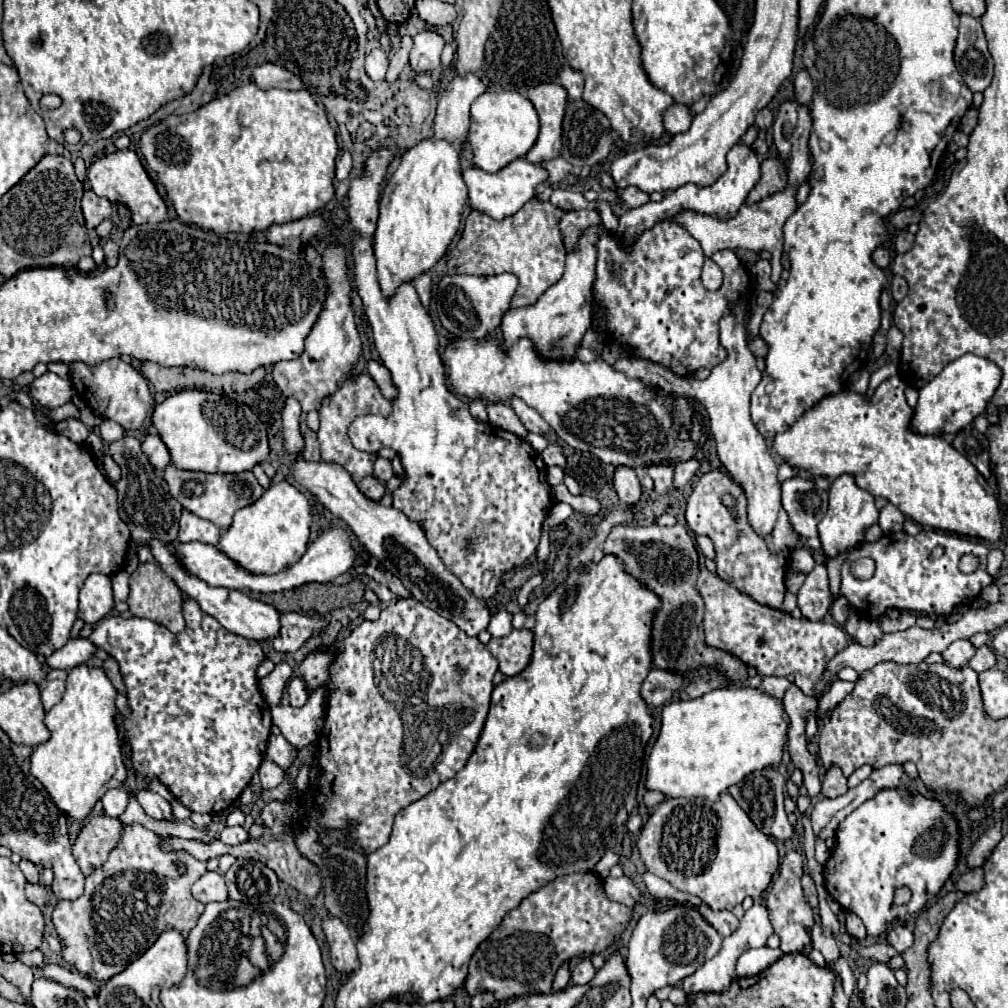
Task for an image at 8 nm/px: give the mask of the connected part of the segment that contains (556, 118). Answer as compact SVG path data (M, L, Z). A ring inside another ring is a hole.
M544 83L528 91L538 117L540 117L540 135L534 147L526 153L528 161L542 163L560 155L562 149L562 117L566 107L566 91L560 85Z

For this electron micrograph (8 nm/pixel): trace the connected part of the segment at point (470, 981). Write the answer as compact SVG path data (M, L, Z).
M574 873L556 877L554 881L550 881L548 885L526 897L516 909L512 909L504 917L502 925L486 941L480 943L480 947L472 955L470 973L464 987L470 997L482 991L490 991L496 995L498 1001L508 1001L512 997L534 995L534 993L550 993L554 973L566 959L582 957L584 953L604 951L614 943L616 933L622 931L628 921L630 921L630 909L626 905L610 901L604 895L602 881L594 873Z

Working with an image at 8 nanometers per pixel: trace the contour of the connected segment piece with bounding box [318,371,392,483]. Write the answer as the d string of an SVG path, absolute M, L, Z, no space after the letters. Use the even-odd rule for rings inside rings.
M350 373L348 379L344 381L344 385L340 385L340 389L328 397L324 397L318 413L320 413L320 429L318 429L318 441L320 441L320 447L322 447L322 459L324 461L336 461L340 463L356 483L362 481L362 477L366 475L372 475L372 465L374 465L374 459L378 457L376 453L364 453L364 451L358 451L350 437L348 437L348 425L356 419L356 417L362 417L362 415L368 415L368 413L374 413L374 415L382 415L382 417L388 417L388 413L392 411L392 403L388 399L382 397L378 385L372 381L370 375L366 373Z

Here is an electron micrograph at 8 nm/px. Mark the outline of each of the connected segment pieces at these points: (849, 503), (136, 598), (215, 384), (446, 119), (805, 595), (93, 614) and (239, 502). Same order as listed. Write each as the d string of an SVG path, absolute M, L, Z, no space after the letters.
M844 473L836 477L830 485L830 505L826 517L818 525L820 541L822 541L822 551L826 557L834 557L840 551L848 547L860 547L864 543L864 531L878 521L878 509L874 505L874 497L860 489L854 481L852 475Z
M140 563L138 569L130 575L128 607L136 617L146 617L150 621L156 621L156 623L168 627L172 633L180 633L184 629L182 591L156 563Z
M144 361L140 367L142 375L148 379L154 391L174 393L182 389L202 389L202 391L246 391L264 379L264 367L244 375L244 373L226 373L226 375L212 375L208 371L190 369L190 367L160 367L156 363Z
M472 73L466 77L454 77L438 95L436 117L432 121L434 139L444 139L462 153L470 127L470 105L484 91L486 85Z
M816 565L806 575L806 581L798 591L798 607L806 619L820 621L828 615L830 605L832 605L832 593L828 585L826 565Z
M92 573L84 587L80 589L80 611L78 617L84 623L98 623L114 609L114 595L112 595L112 581L110 575Z
M172 463L166 467L164 471L164 479L170 487L170 495L174 499L178 499L182 503L184 509L192 511L194 515L212 521L216 527L220 527L222 531L226 531L232 523L232 515L254 503L264 489L260 487L260 483L256 481L252 471L242 471L242 473L226 473L226 475L210 475L210 473L202 473L202 471L182 471L176 469Z

